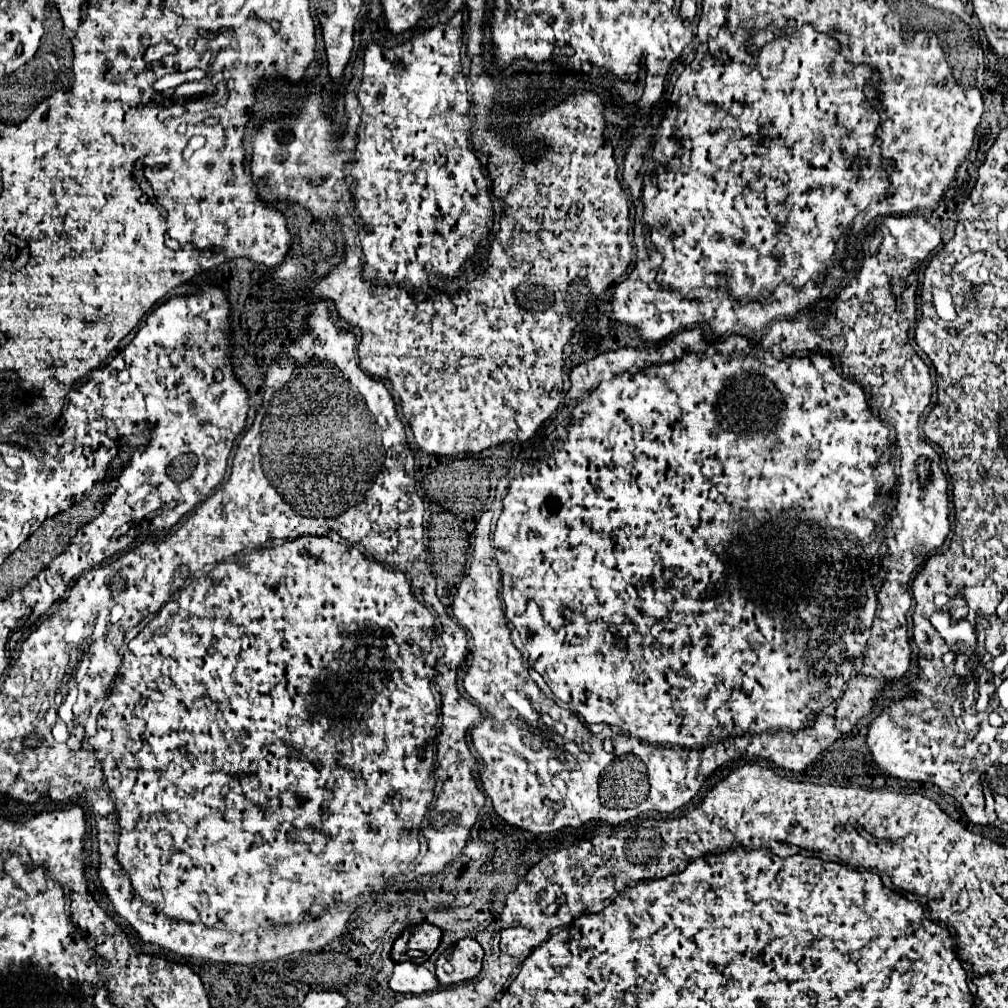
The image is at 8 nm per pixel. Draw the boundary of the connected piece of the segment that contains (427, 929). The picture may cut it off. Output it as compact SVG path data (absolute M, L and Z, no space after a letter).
M417 924L417 926L409 926L393 944L393 950L391 950L391 960L393 962L405 962L407 960L407 950L413 948L413 950L423 950L425 956L431 956L439 942L441 942L441 936L443 932L433 926L433 924Z

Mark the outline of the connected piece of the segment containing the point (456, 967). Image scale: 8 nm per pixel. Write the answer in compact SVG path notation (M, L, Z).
M463 938L449 946L435 964L435 976L441 984L459 984L473 980L481 972L483 948L473 938Z

